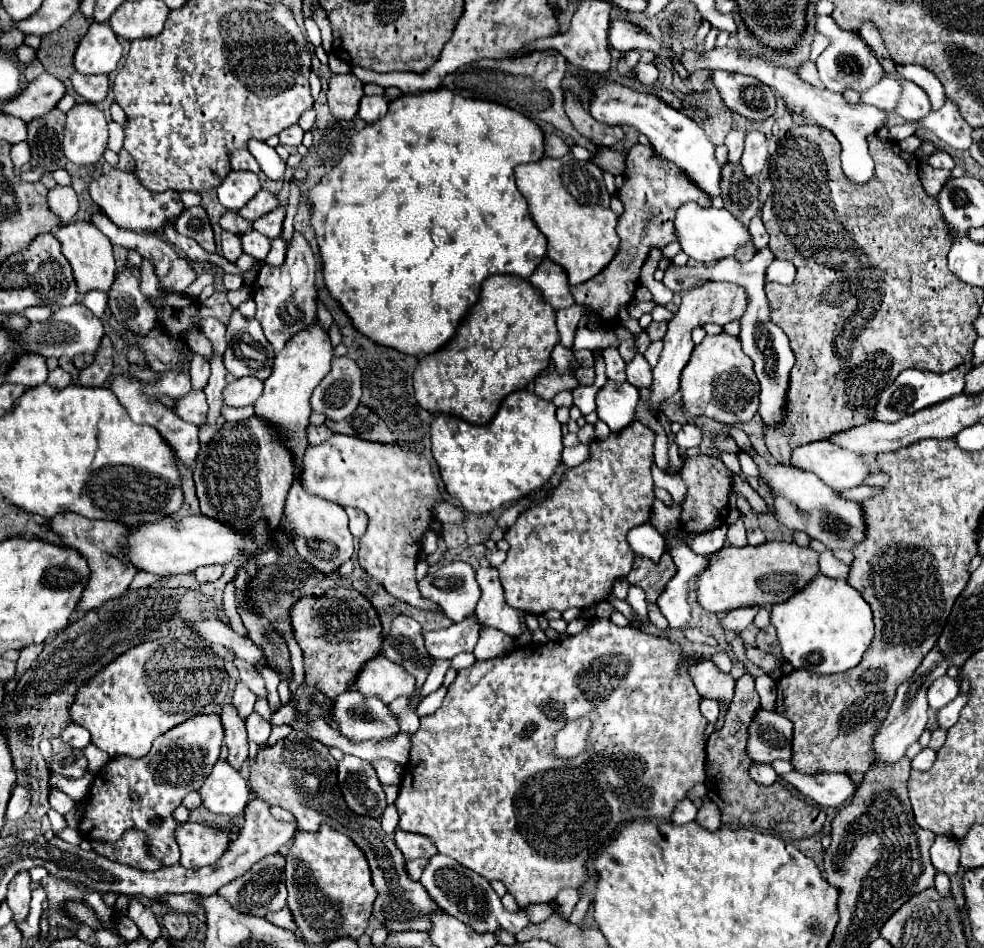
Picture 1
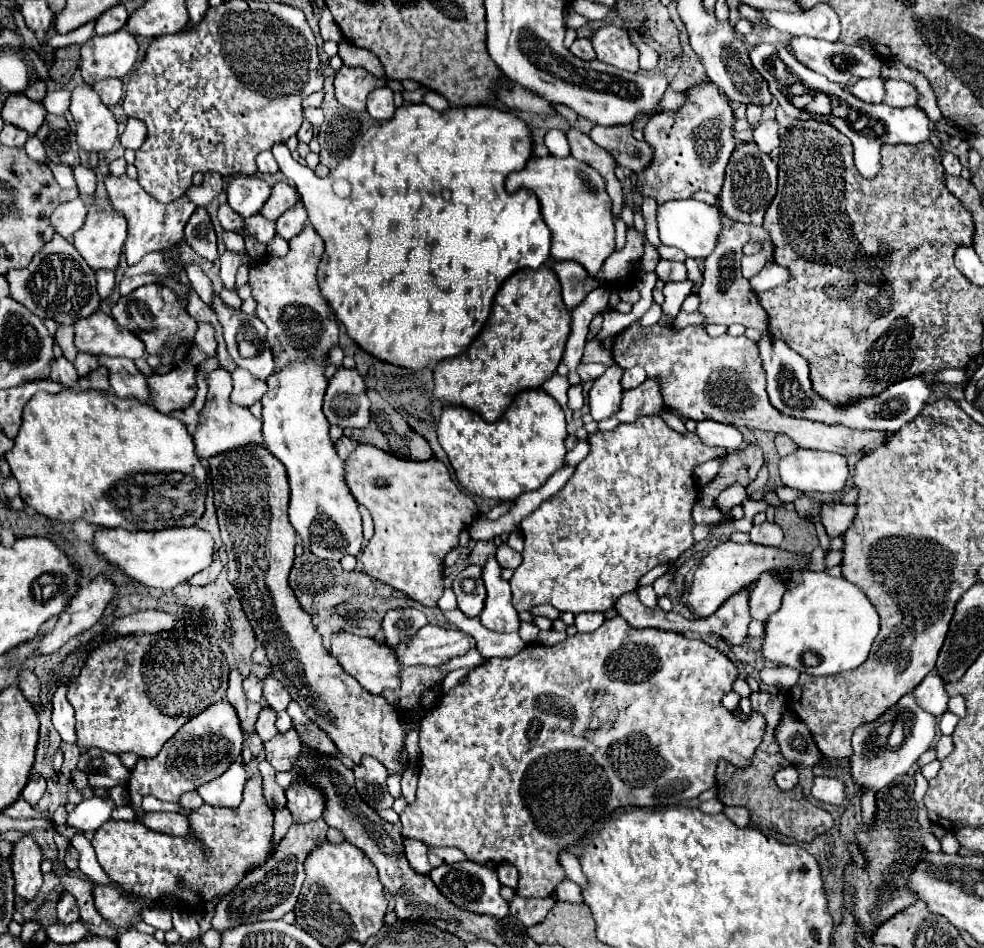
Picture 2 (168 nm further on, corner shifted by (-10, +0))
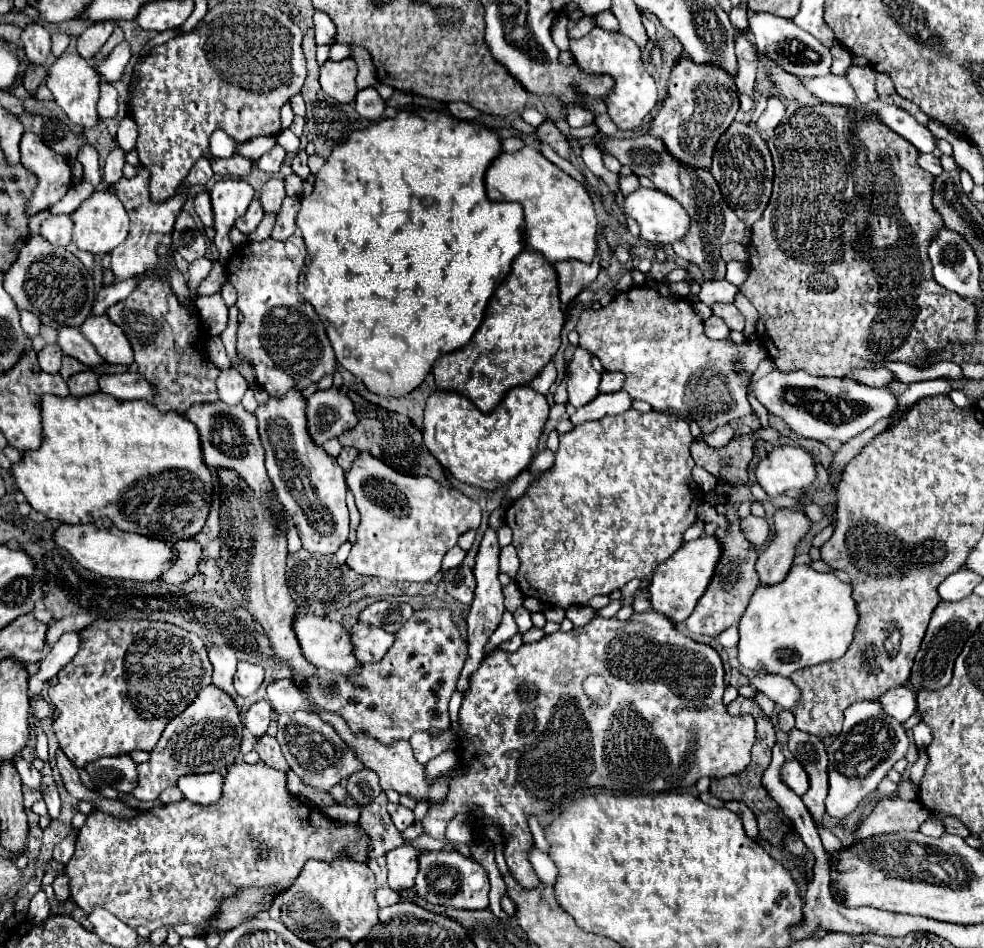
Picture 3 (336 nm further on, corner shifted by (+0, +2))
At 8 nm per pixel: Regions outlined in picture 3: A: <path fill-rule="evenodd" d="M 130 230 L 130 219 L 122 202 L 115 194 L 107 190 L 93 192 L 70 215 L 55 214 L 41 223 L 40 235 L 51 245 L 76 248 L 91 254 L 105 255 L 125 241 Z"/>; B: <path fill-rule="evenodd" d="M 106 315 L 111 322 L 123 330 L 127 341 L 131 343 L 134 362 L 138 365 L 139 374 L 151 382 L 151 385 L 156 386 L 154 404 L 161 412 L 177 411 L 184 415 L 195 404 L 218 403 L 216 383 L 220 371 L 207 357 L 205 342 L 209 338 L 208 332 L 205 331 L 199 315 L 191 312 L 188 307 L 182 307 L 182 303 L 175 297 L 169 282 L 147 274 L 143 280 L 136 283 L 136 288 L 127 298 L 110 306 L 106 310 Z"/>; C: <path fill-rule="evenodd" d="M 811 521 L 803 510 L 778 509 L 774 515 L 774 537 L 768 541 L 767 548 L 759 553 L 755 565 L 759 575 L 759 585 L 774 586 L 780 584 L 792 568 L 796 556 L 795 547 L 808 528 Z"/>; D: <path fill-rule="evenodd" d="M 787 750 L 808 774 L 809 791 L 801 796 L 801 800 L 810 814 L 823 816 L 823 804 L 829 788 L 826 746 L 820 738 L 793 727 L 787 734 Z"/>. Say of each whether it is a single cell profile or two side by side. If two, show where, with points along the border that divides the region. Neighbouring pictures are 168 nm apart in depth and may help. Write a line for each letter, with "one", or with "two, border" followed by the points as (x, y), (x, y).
A: two, border (70, 215), (70, 220), (73, 223), (71, 231), (72, 245)
B: one
C: one
D: one

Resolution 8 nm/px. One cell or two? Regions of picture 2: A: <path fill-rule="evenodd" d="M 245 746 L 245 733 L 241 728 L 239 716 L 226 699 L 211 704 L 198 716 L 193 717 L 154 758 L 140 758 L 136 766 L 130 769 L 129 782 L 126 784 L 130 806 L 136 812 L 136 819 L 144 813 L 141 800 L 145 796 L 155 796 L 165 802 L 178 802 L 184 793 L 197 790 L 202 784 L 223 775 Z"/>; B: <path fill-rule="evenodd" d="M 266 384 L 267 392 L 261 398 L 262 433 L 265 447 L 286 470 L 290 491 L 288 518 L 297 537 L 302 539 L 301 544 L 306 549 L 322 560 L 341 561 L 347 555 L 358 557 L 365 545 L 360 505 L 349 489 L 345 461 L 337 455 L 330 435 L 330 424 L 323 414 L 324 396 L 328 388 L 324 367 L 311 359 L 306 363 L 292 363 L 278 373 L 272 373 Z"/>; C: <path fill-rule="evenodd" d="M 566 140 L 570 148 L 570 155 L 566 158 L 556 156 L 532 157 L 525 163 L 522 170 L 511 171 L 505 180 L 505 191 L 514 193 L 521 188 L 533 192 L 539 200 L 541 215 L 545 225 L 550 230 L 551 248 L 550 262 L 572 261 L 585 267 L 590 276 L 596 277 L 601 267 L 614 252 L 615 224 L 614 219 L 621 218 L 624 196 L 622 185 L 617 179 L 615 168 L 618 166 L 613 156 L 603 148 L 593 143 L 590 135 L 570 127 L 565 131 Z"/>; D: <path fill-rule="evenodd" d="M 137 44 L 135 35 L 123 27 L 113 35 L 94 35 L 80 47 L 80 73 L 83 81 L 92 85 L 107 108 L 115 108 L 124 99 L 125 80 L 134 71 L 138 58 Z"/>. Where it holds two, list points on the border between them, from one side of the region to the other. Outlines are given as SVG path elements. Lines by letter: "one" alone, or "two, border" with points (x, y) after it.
A: one
B: one
C: two, border (569, 155), (592, 167), (604, 179), (605, 191), (610, 199), (611, 213), (614, 218)
D: two, border (124, 80), (121, 78), (106, 78), (92, 85)

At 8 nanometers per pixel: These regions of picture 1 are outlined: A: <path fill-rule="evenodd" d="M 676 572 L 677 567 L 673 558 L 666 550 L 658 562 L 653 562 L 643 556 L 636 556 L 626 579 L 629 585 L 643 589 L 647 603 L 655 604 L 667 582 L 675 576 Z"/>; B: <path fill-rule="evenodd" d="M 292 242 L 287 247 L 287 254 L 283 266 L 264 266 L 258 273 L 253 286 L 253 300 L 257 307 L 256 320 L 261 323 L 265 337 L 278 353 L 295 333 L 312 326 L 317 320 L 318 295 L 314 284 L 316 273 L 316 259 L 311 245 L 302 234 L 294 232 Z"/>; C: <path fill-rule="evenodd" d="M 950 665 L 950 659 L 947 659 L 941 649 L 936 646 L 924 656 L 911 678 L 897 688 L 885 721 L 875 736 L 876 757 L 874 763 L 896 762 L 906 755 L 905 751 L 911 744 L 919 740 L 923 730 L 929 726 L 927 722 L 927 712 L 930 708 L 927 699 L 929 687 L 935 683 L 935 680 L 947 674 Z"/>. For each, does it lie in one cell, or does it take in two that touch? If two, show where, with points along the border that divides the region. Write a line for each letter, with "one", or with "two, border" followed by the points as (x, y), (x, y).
A: one
B: one
C: one

